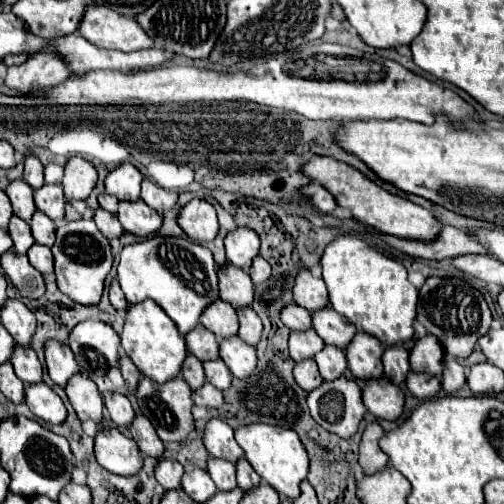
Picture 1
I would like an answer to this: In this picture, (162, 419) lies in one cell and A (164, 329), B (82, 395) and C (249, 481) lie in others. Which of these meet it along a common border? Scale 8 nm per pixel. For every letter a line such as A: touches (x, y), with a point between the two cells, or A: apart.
A: touches (159, 382)
B: apart
C: apart

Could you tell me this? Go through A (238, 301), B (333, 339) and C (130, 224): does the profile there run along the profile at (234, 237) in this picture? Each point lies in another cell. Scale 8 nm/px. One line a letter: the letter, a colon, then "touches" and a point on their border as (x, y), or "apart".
A: touches (237, 267)
B: apart
C: apart

